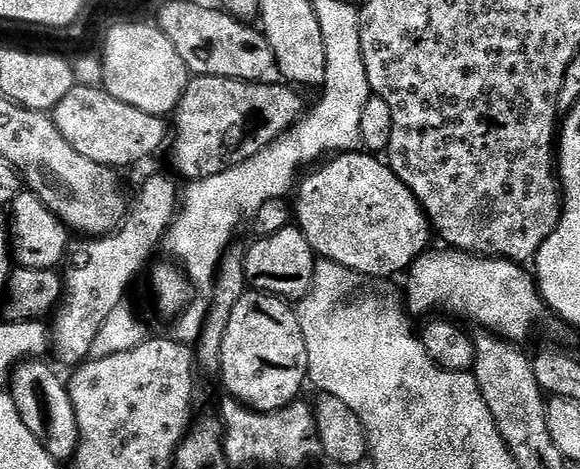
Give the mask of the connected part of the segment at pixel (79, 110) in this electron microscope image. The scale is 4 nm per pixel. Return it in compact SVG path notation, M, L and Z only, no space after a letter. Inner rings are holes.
M74 85L72 92L68 92L68 96L54 106L52 117L60 136L64 136L64 140L68 140L68 144L72 144L80 156L101 166L134 166L152 157L168 142L168 122L165 117L126 104L110 95L101 85Z

